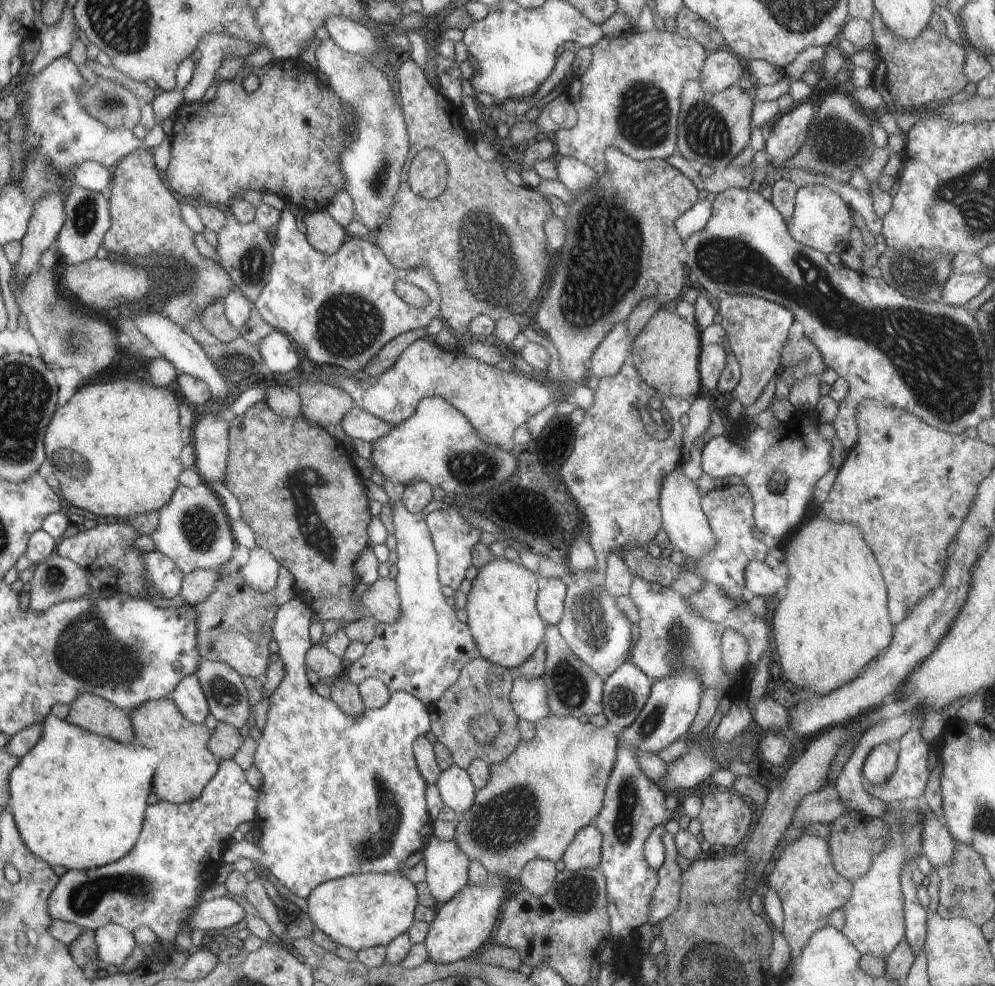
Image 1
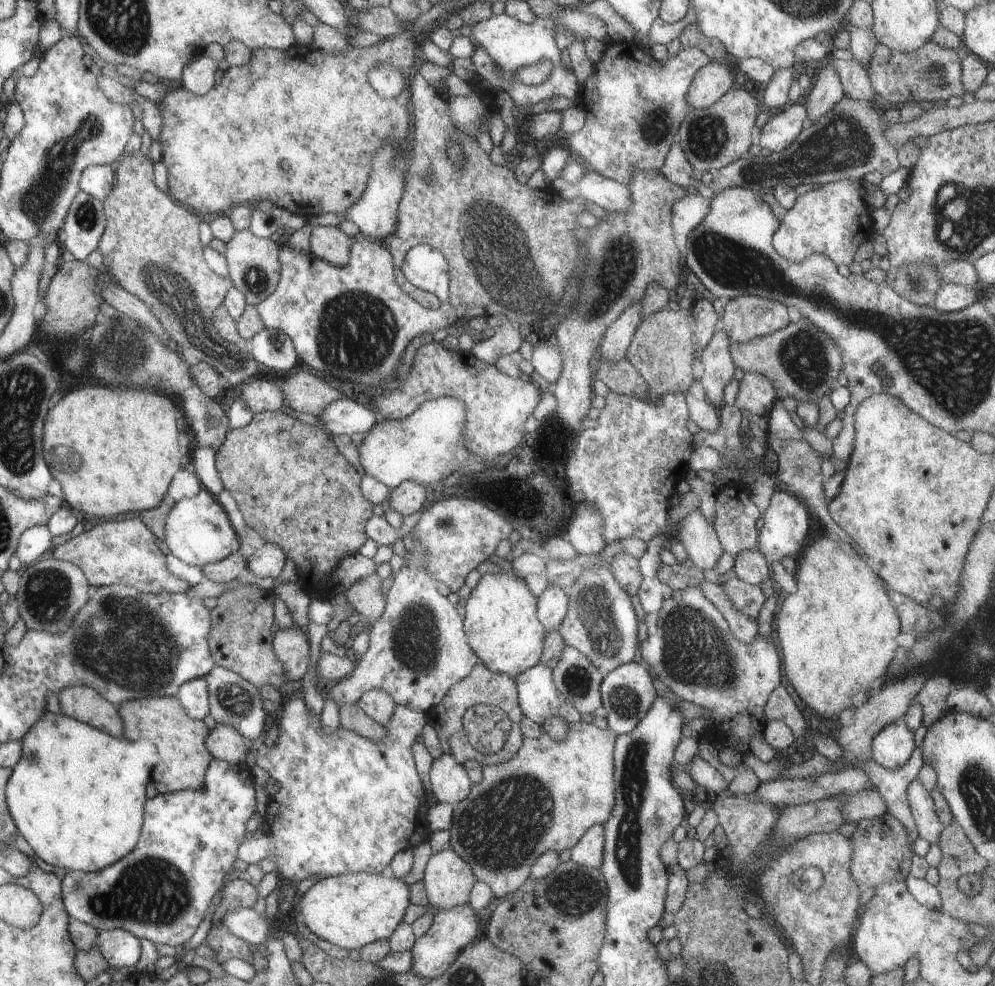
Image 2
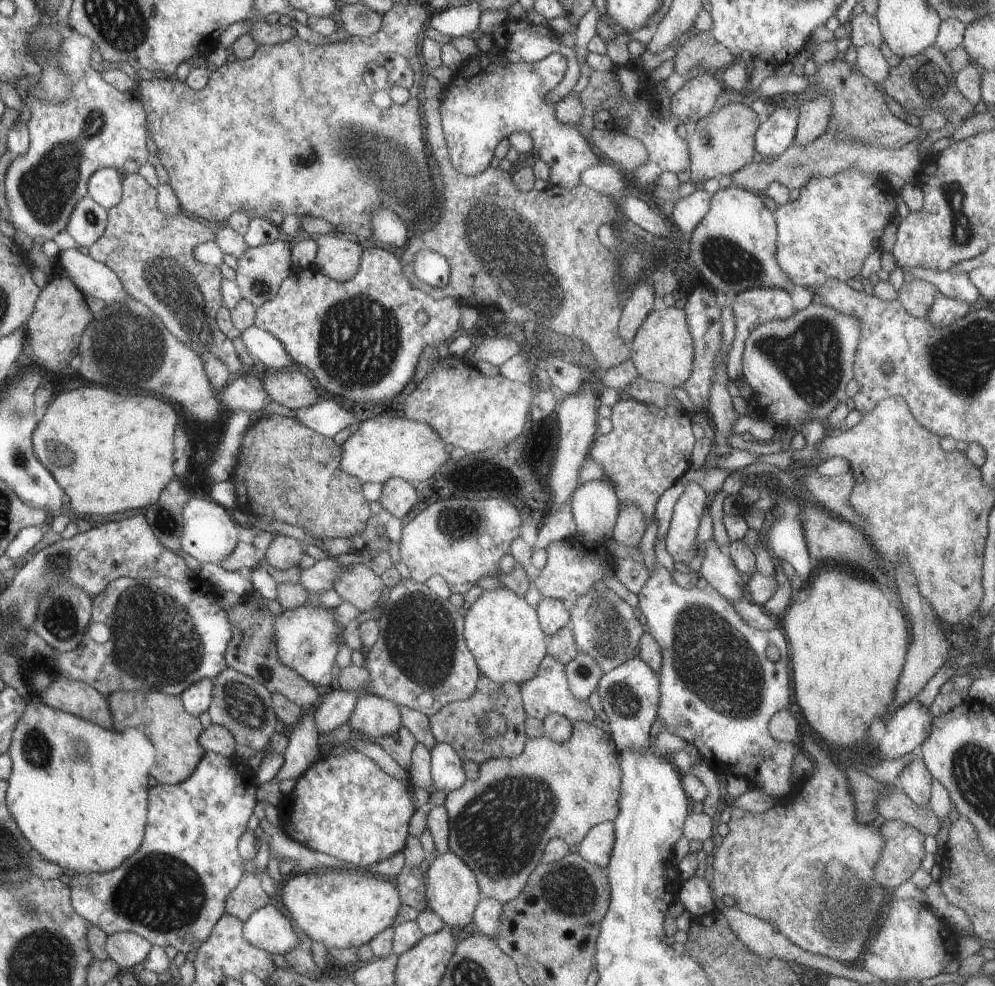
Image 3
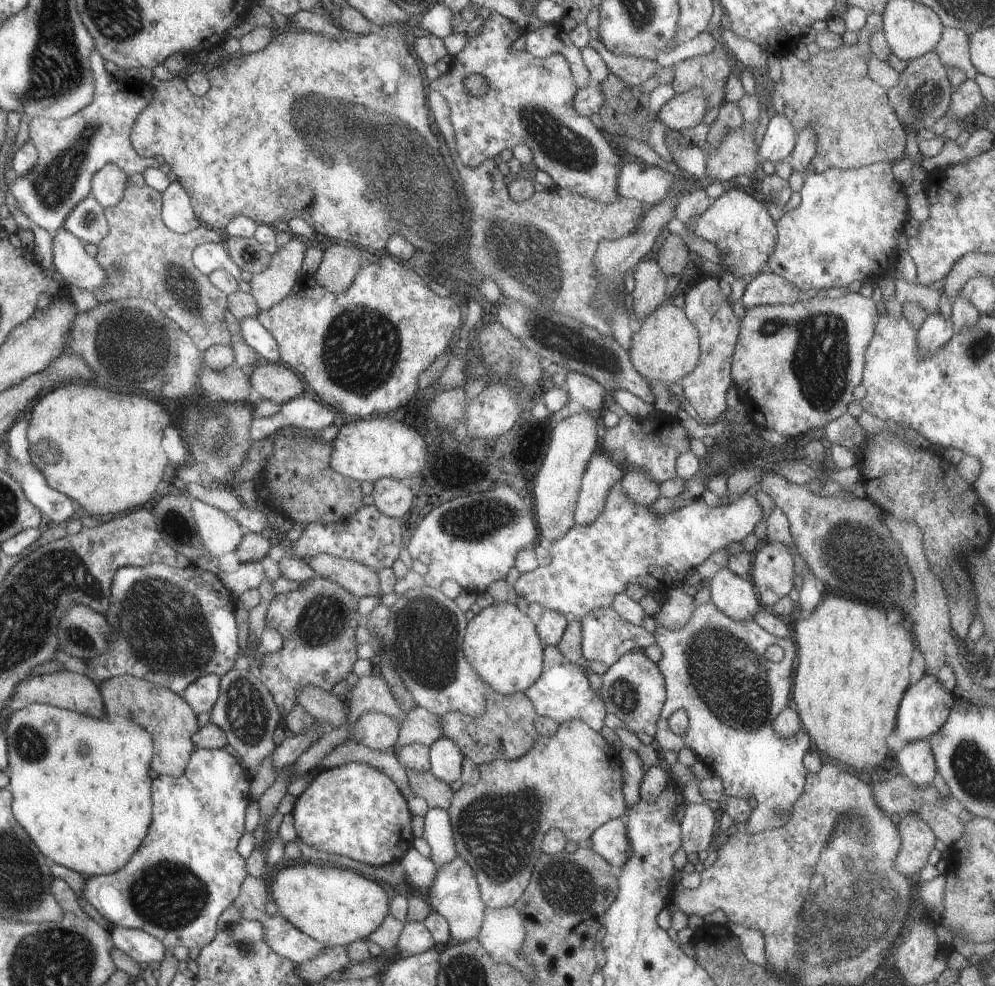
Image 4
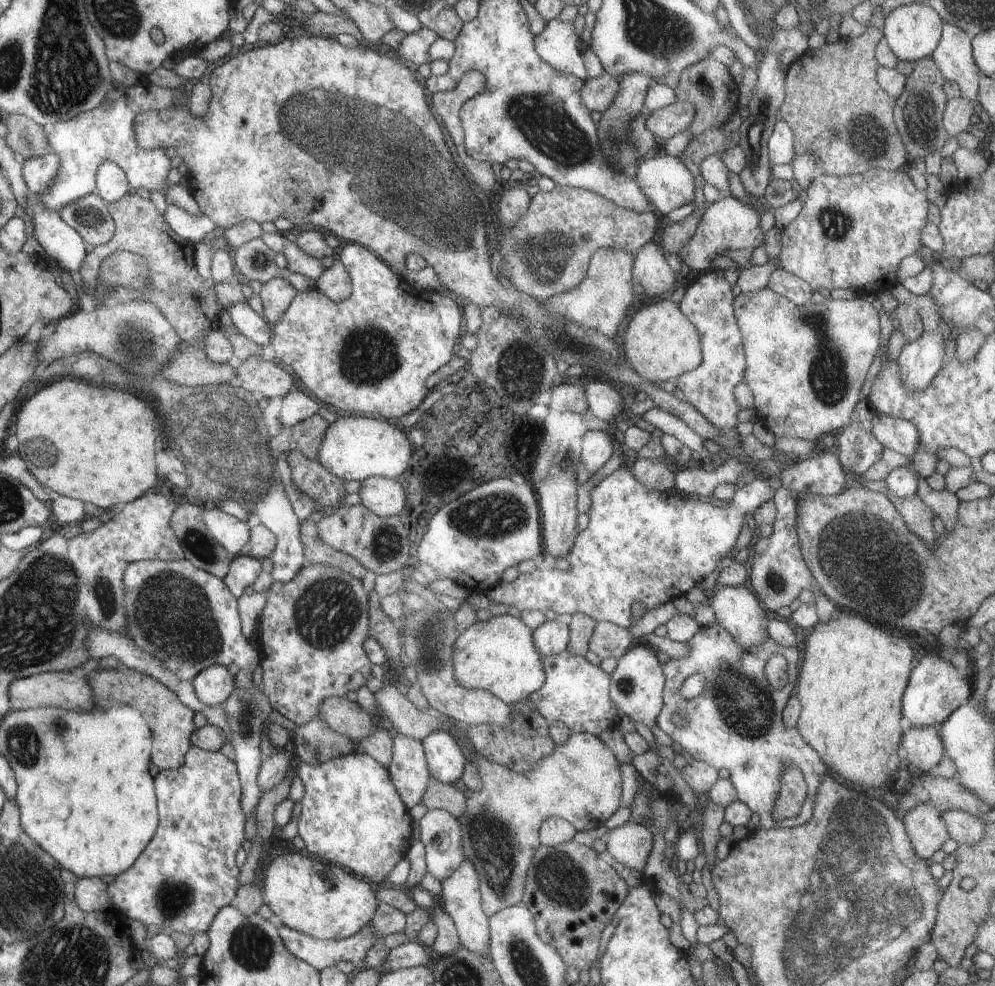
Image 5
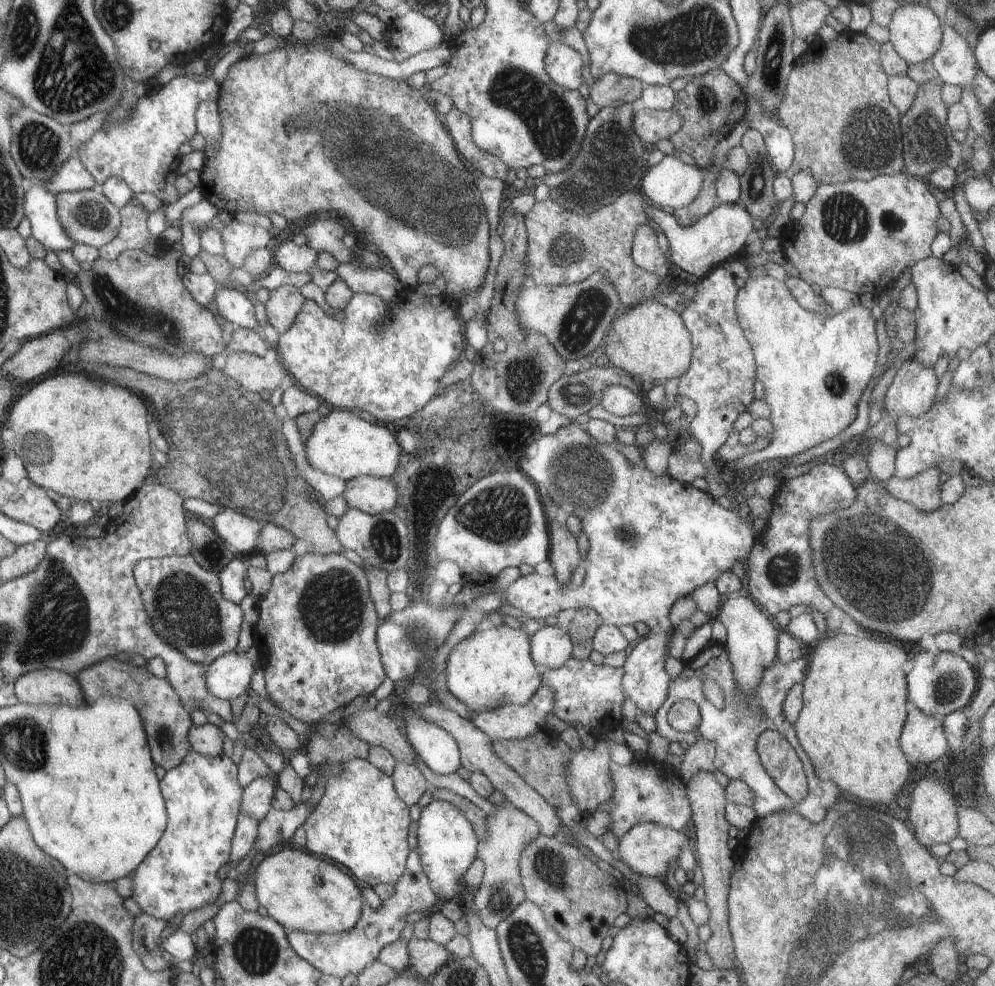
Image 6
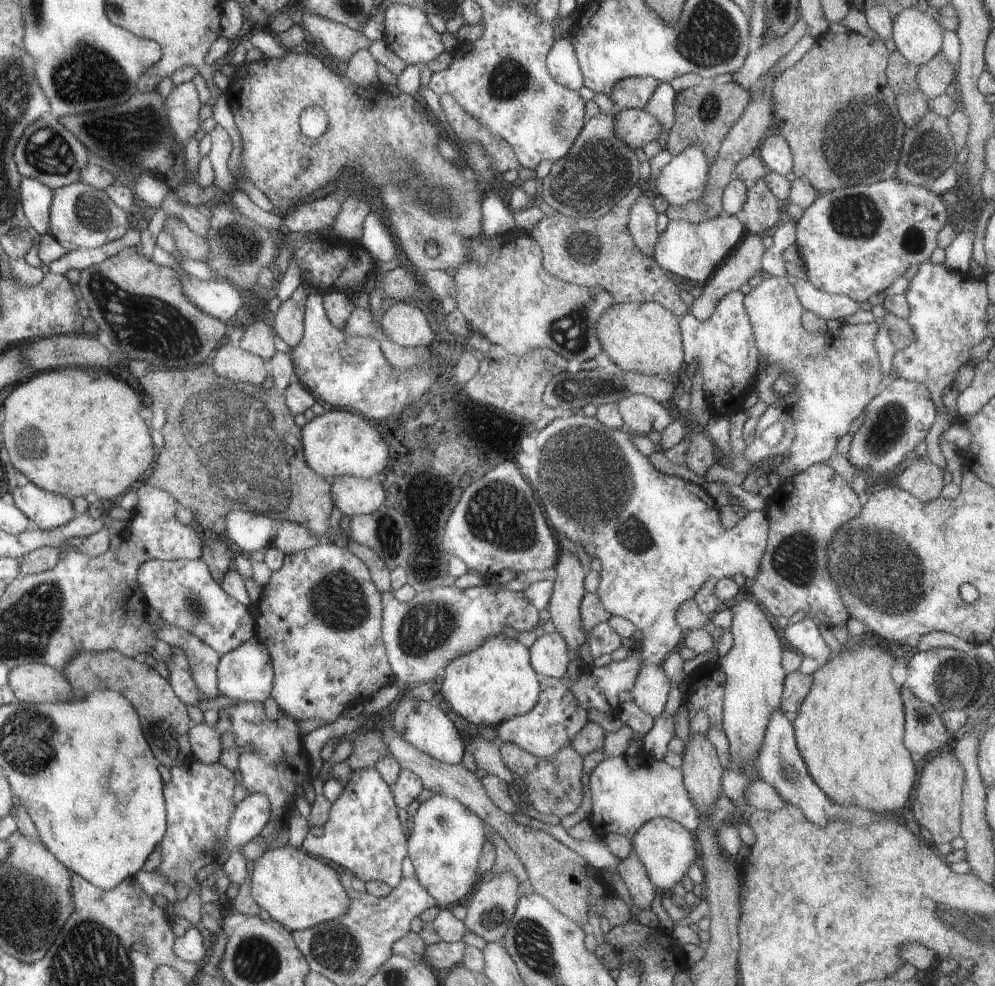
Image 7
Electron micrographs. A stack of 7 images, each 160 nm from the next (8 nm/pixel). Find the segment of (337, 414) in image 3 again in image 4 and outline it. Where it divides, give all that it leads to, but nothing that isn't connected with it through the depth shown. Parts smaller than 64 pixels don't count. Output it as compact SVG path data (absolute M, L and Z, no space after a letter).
M310 396L298 397L280 408L278 414L269 418L256 418L252 422L251 431L254 442L267 438L276 432L276 430L287 427L306 429L306 430L324 430L334 424L336 410L310 398Z

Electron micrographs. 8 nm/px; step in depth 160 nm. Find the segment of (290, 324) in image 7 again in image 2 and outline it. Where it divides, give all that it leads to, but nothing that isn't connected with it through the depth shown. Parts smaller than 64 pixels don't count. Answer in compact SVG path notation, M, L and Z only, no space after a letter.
M249 229L236 230L232 240L226 244L226 261L228 262L228 274L235 288L238 288L248 305L256 307L264 298L268 298L276 291L280 279L280 246L268 238L258 238Z

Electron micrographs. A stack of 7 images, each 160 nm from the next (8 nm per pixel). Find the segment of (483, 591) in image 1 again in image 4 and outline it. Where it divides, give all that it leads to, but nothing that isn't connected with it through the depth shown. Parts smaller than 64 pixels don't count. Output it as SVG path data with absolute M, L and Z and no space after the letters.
M494 601L488 608L469 616L463 652L483 682L498 694L525 693L543 672L543 650L558 645L567 625L564 614L554 610L544 609L534 618L510 602Z

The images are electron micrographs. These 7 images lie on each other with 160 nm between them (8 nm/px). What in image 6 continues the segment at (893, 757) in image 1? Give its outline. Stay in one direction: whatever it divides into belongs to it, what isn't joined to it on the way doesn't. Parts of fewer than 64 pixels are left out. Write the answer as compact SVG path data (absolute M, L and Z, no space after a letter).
M922 650L912 659L913 668L906 676L907 700L927 715L941 719L951 712L969 706L978 683L976 668L960 654L940 651L938 654Z

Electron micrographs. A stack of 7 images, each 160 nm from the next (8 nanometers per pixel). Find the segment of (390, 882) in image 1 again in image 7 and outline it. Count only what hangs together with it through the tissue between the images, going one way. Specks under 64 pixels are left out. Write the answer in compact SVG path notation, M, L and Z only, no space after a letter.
M289 843L264 851L254 861L250 877L250 892L254 902L290 931L307 929L346 914L351 897L340 884L334 868L319 858L304 854Z

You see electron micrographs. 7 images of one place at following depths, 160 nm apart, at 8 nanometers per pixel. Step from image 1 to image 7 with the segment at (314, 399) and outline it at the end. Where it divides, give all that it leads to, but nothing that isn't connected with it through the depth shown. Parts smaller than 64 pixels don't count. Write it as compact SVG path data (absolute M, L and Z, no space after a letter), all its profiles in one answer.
M224 342L218 349L212 365L217 375L232 382L261 385L266 378L264 360L242 347L234 348L230 342Z

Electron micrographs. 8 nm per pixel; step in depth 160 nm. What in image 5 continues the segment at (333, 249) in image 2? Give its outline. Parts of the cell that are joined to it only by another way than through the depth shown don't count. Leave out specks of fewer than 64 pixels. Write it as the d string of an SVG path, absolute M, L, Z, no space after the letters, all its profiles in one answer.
M338 256L334 264L322 272L316 280L317 291L327 295L333 302L341 302L350 298L352 293L351 279Z

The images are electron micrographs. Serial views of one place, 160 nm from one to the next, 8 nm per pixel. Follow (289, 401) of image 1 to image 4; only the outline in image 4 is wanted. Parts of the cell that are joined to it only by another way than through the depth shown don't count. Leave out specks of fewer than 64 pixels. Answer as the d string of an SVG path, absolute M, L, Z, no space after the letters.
M207 366L200 370L200 388L207 399L220 402L246 402L252 388L249 370L230 367L214 372Z

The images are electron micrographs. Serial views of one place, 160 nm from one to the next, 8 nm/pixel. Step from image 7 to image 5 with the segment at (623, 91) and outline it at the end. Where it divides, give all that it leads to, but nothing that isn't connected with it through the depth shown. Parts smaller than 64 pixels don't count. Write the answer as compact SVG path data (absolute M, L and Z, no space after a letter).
M604 72L598 78L588 78L584 81L580 98L588 111L602 114L613 104L618 92L618 79Z

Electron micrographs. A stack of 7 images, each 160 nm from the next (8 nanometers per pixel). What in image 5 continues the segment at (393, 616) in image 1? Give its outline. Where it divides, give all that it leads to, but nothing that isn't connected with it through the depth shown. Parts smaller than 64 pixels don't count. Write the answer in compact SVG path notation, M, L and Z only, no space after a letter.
M303 520L300 524L301 542L303 545L303 552L306 559L311 564L322 564L322 566L332 566L332 568L340 568L342 572L348 572L363 580L367 573L367 568L362 563L355 560L352 556L344 554L338 550L334 550L328 544L324 544L318 538L318 528L316 522L312 520Z

